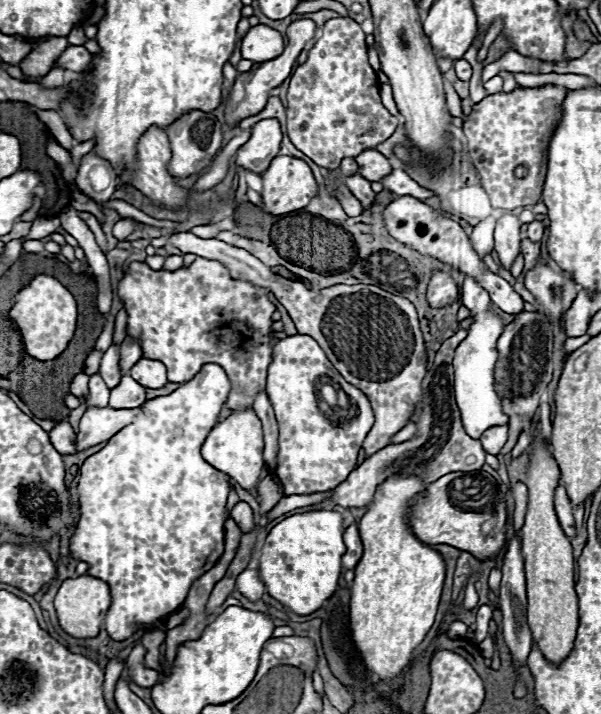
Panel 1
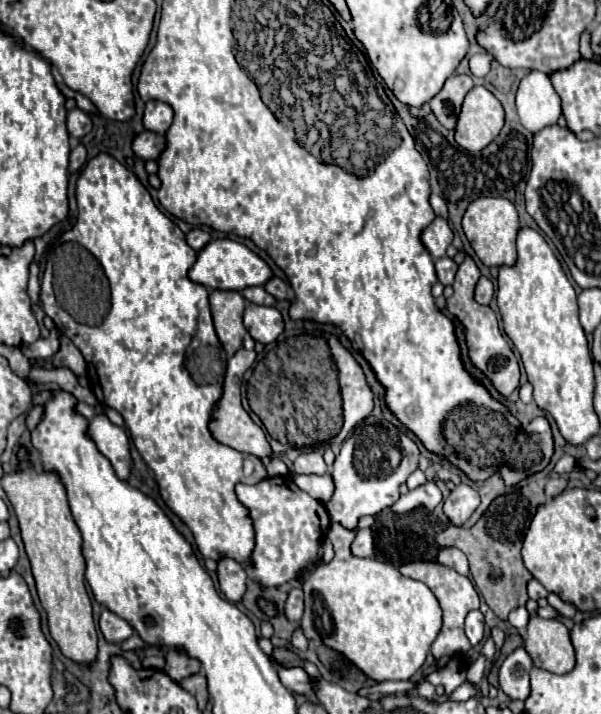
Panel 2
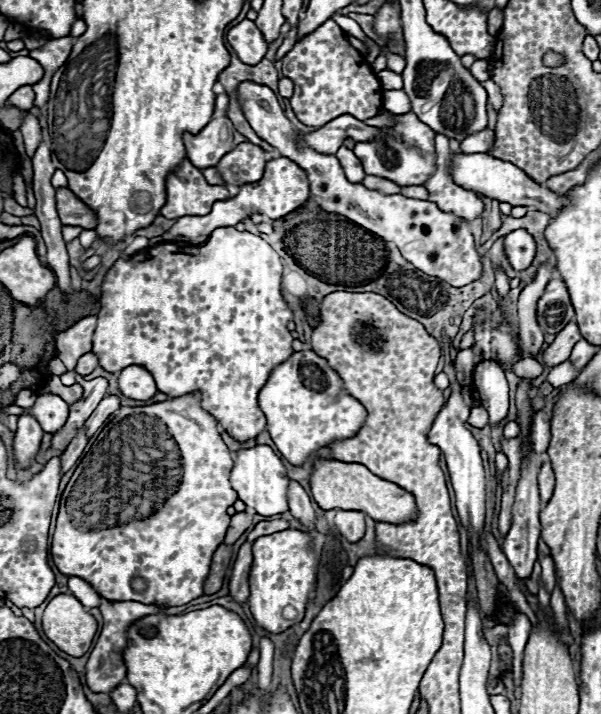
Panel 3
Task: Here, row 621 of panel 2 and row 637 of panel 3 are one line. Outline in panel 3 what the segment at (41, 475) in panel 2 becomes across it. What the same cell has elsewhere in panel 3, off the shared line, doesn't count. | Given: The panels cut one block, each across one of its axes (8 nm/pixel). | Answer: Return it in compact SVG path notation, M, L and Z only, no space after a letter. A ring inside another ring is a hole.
M60 594L46 606L42 630L62 652L80 658L90 650L98 624L74 596Z

